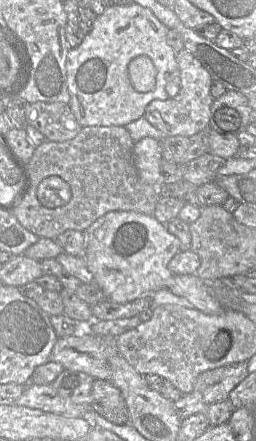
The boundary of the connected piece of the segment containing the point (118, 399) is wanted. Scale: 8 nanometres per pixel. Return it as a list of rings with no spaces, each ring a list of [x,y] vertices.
[[[94,380],[90,409],[114,424],[130,423],[125,399],[121,391],[110,380]]]

